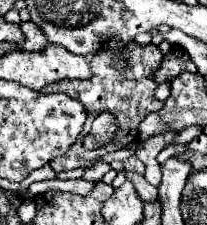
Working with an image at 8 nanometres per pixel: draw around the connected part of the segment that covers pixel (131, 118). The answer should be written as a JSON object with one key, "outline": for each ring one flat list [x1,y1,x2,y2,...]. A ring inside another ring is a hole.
{"outline":[[133,44,133,56,129,58,129,68,123,68,123,70,117,70,113,66,117,56,120,56,117,52,113,52,112,57,110,52,97,52,93,56,93,62,91,62,93,76,89,80,63,80,63,82,57,82,57,84,47,84,41,92,43,94,53,94,57,90,57,92,65,92,71,98,81,100,81,104,85,104,85,110,89,114,87,122,93,122,93,118,99,112,111,112,121,122,121,132,115,138,115,150,121,150,137,136,139,122,147,114,157,112,157,110,163,108,163,102,159,102,155,98,157,84,153,82,153,70,161,62,163,54,161,54,159,46]]}

